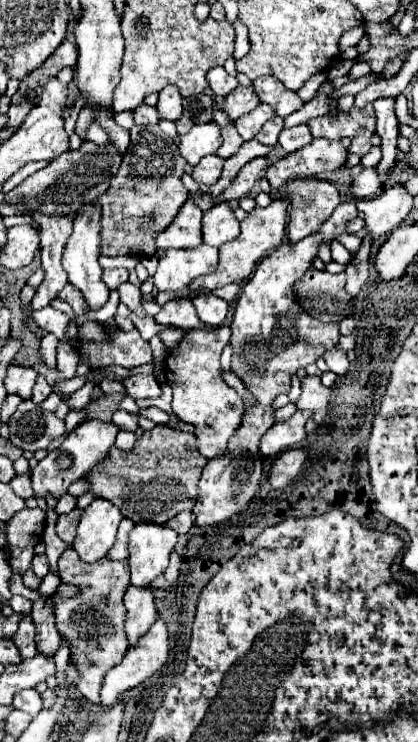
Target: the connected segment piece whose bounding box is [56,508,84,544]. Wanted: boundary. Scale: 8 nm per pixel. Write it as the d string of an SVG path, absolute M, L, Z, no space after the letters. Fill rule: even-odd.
M72 510L68 514L62 514L58 518L58 524L56 524L56 534L66 542L66 544L72 544L74 540L74 534L76 534L76 526L78 526L78 520L80 520L80 514L84 510Z

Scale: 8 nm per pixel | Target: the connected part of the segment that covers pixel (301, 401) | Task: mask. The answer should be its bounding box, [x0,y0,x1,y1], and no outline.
[296,376,330,414]

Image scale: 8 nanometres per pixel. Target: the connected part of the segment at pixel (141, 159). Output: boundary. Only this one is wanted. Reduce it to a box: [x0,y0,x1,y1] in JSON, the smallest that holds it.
[98,126,188,258]

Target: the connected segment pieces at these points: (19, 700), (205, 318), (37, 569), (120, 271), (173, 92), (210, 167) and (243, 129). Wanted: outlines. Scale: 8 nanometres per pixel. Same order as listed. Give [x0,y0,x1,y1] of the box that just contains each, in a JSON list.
[[12,688,42,716],[192,294,228,326],[32,554,50,580],[102,268,128,290],[158,86,182,120],[192,154,224,186],[236,104,276,140]]

